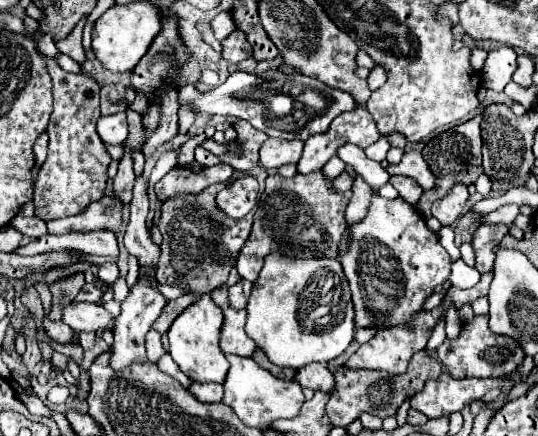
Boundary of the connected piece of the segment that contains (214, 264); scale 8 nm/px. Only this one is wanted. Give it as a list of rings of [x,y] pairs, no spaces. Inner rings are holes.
[[[231,181],[215,183],[201,191],[199,195],[183,195],[165,201],[159,217],[159,231],[163,233],[161,257],[157,263],[159,283],[181,287],[185,293],[211,293],[213,289],[225,285],[229,269],[235,257],[245,245],[253,225],[253,213],[235,221],[215,209],[215,193],[221,191]],[[217,255],[231,255],[231,261],[219,261]]]

